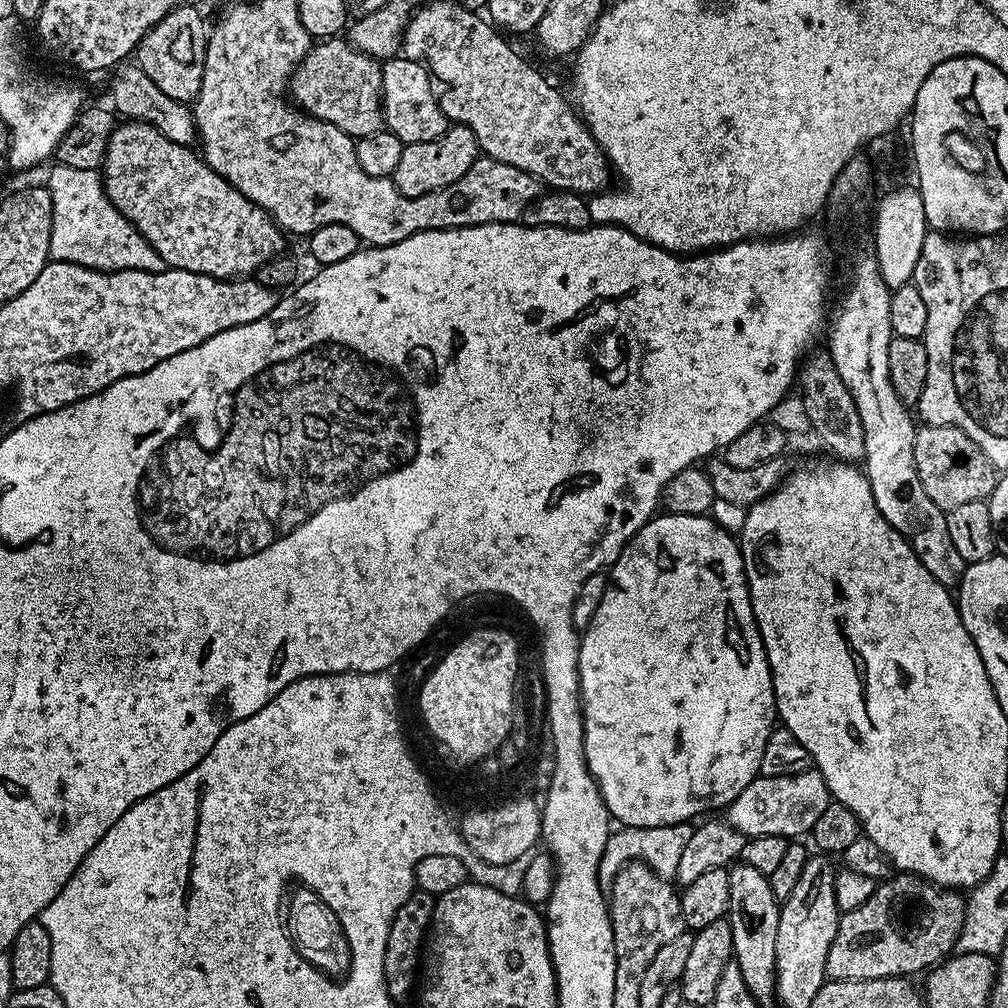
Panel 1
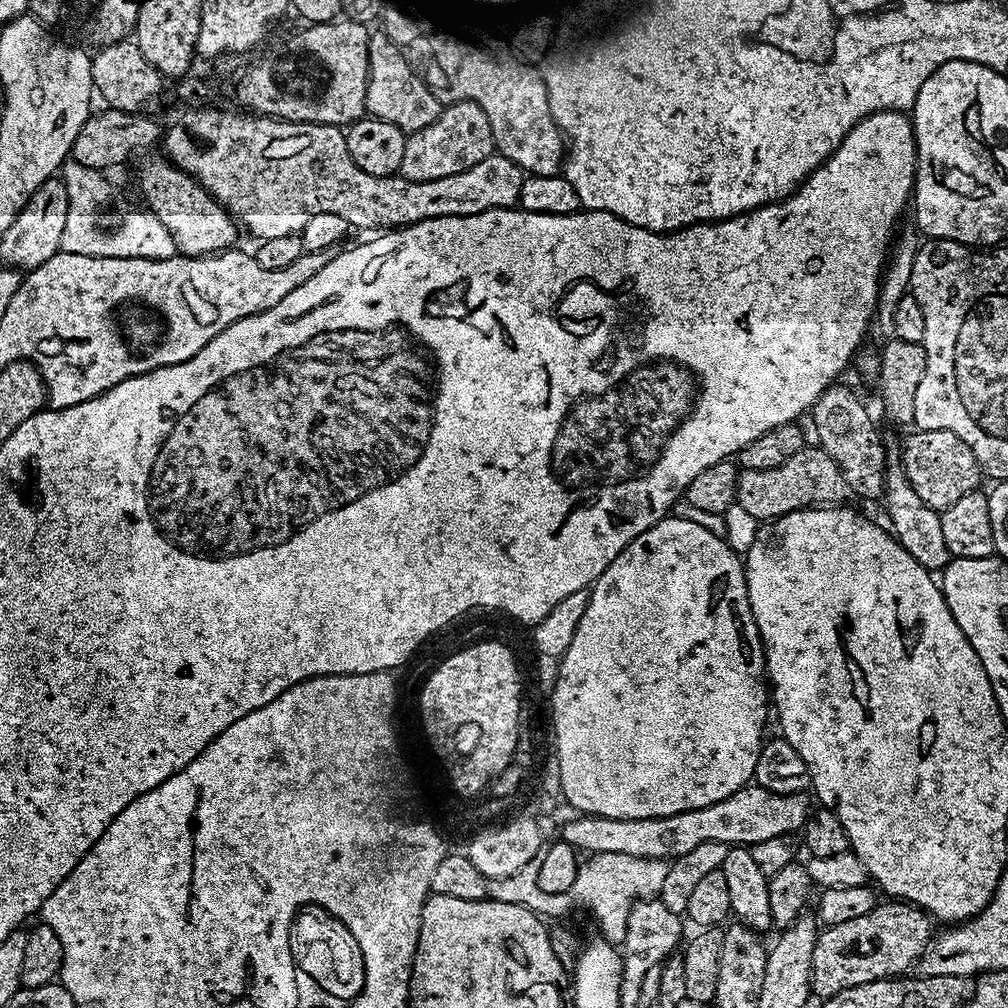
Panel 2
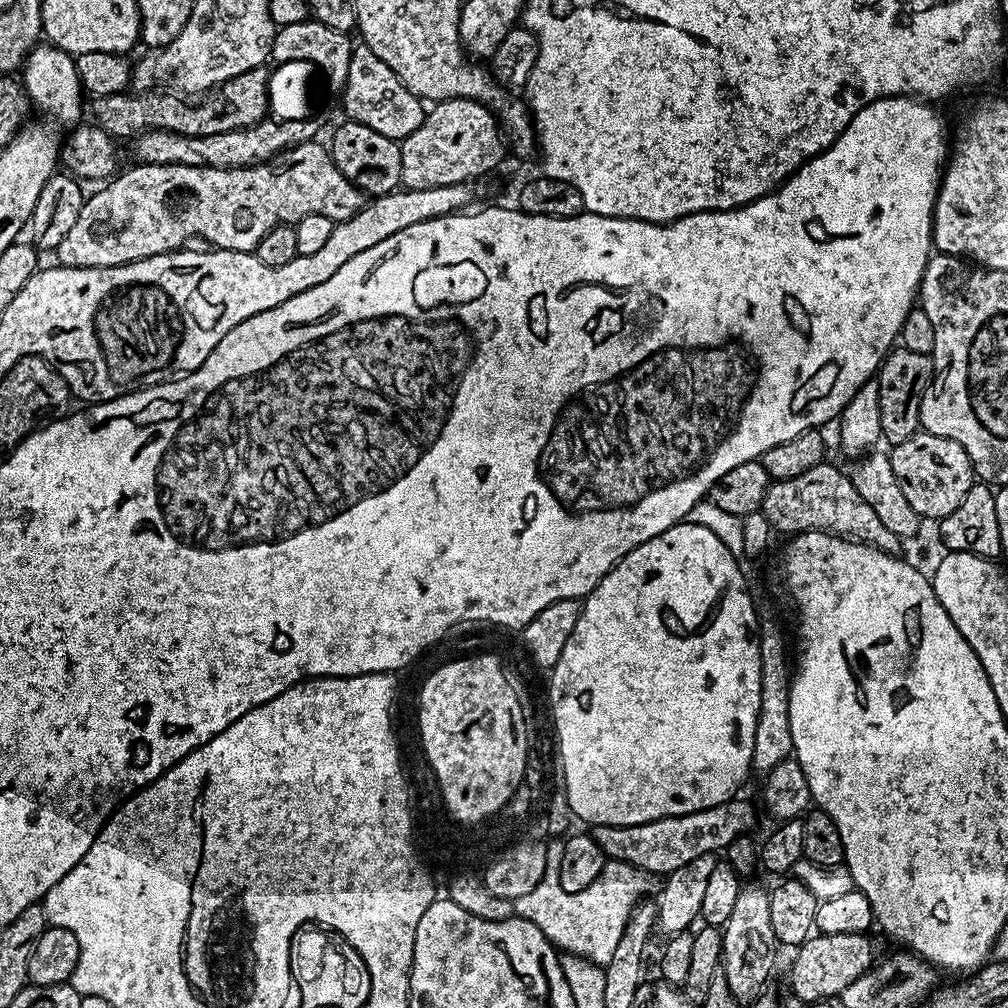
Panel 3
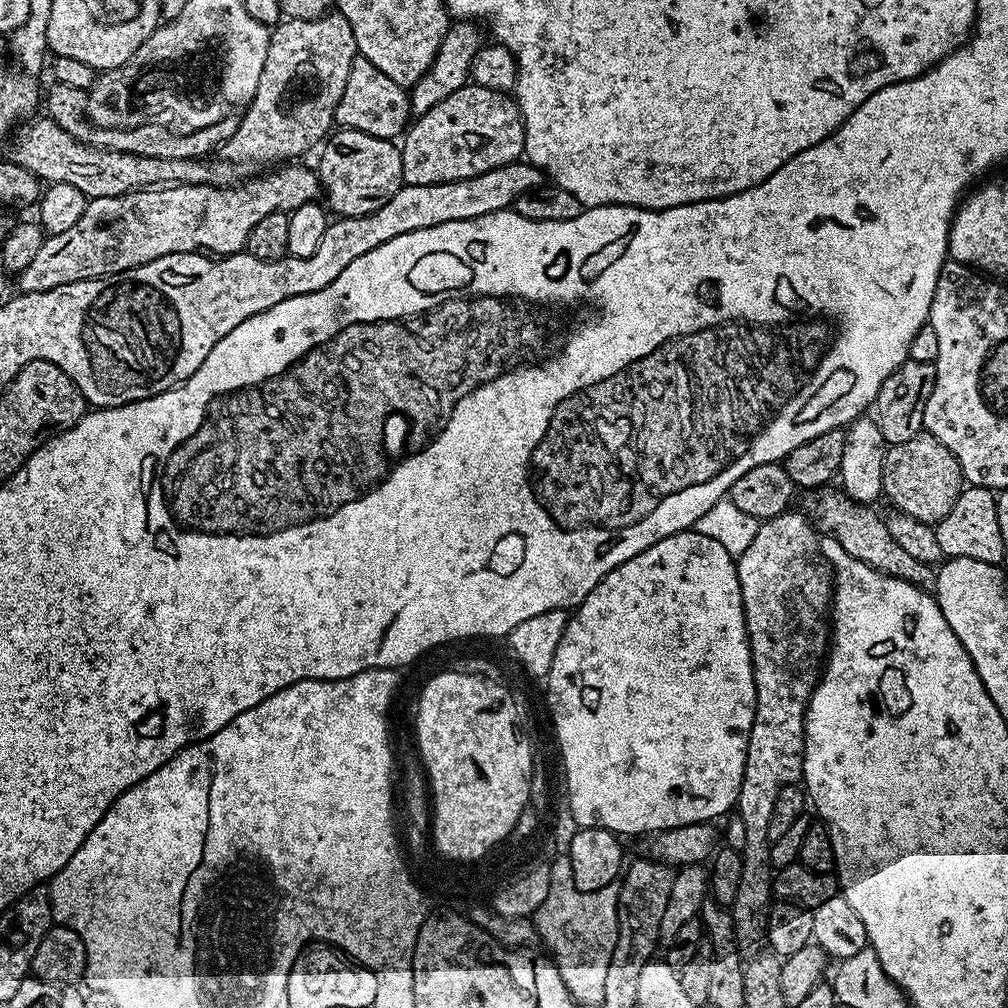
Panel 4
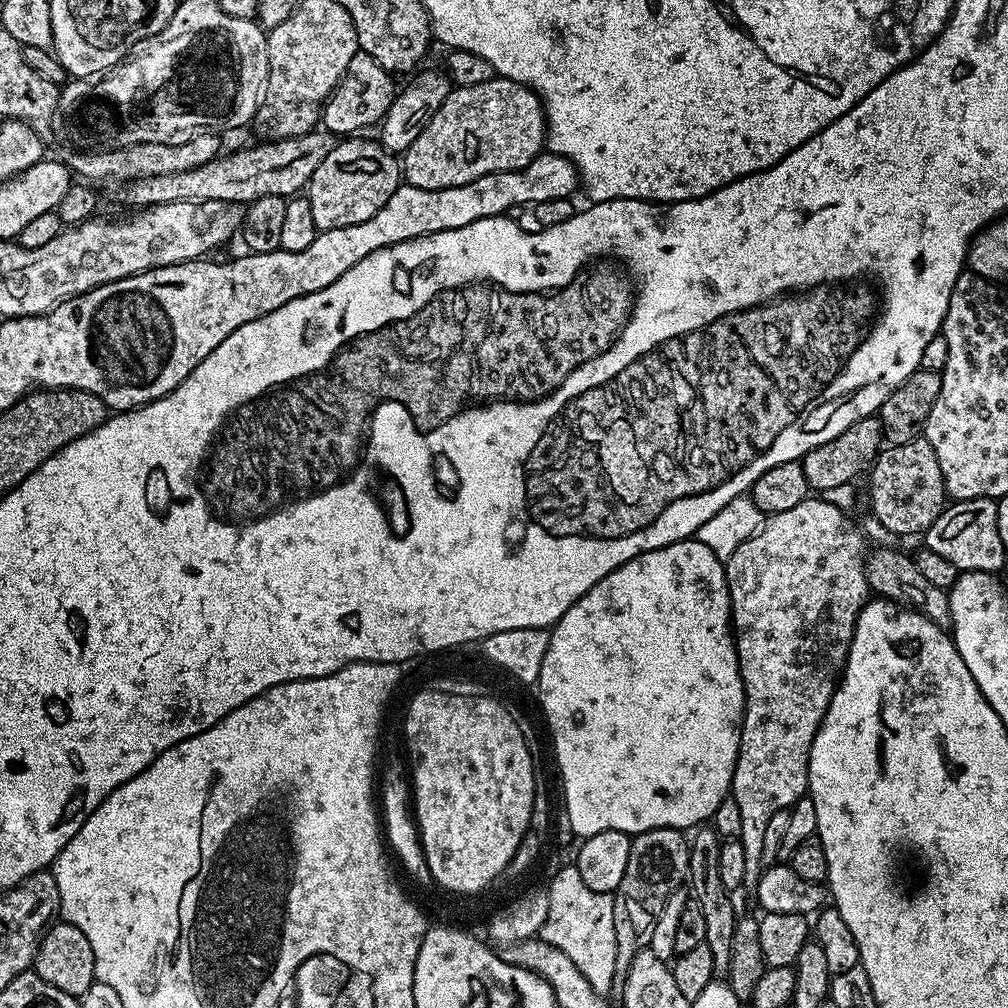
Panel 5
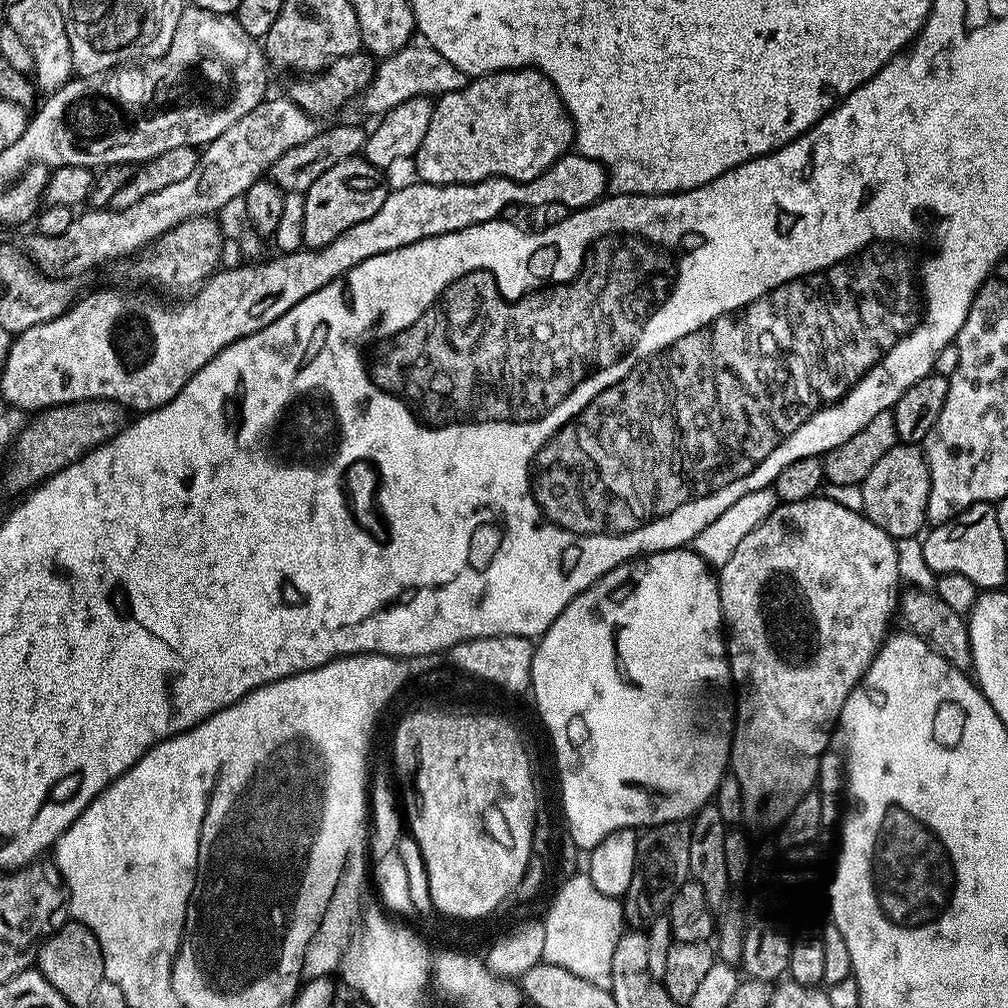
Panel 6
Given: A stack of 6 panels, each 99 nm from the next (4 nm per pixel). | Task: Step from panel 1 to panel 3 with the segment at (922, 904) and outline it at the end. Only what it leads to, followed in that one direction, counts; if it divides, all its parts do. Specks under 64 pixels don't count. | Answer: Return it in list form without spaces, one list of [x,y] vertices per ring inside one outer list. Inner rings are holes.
[[[863,932],[858,934],[813,934],[809,936],[806,943],[799,945],[795,949],[796,957],[792,960],[792,969],[788,972],[788,984],[790,992],[804,1001],[805,1005],[815,1005],[818,1000],[831,1001],[833,998],[839,997],[842,990],[846,990],[846,986],[850,986],[850,982],[854,982],[854,978],[858,978],[871,968],[874,963],[874,955],[872,956],[872,944],[868,941],[869,937]]]

